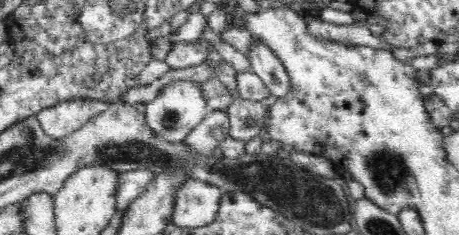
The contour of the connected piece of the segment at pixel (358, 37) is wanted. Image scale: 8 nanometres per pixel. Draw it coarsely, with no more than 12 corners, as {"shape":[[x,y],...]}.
{"shape":[[313,18],[314,37],[392,50],[369,26],[336,25]]}

